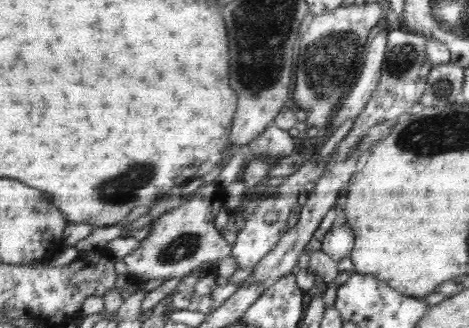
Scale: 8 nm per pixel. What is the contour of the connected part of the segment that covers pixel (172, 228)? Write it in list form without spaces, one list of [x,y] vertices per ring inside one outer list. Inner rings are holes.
[[[216,182],[203,185],[185,203],[165,212],[151,224],[147,238],[124,258],[129,276],[142,278],[145,283],[155,278],[185,278],[195,268],[203,265],[212,267],[218,260],[232,254],[234,246],[224,240],[215,226],[215,216],[223,208],[223,200],[217,197],[217,186]]]

